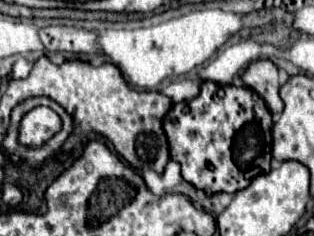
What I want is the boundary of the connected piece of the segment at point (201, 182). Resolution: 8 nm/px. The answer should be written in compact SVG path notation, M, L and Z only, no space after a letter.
M212 81L202 83L198 97L172 105L164 117L164 131L170 143L170 155L182 165L182 177L194 187L206 191L208 195L226 191L236 193L250 185L250 181L262 173L270 171L272 161L272 113L266 107L264 99L248 89L236 85L216 85Z

